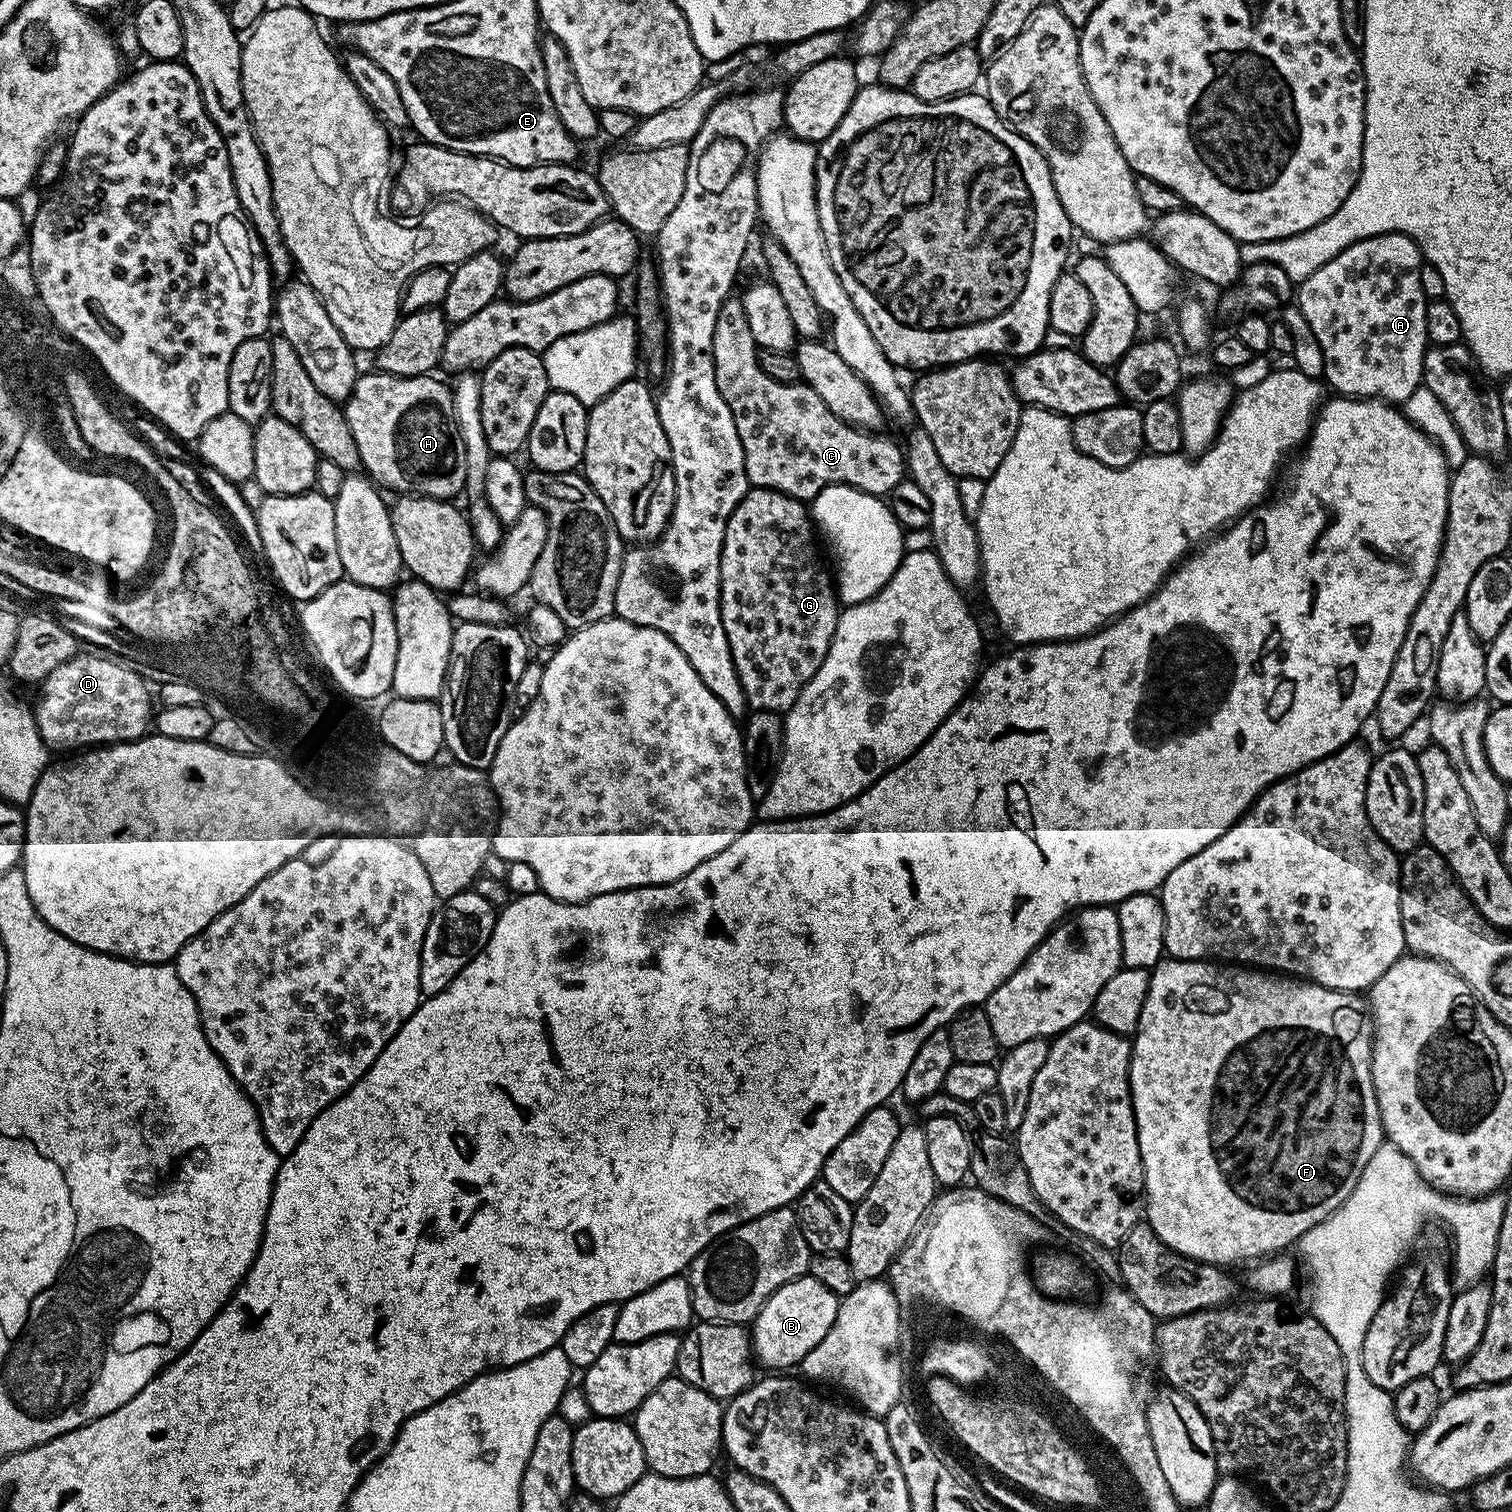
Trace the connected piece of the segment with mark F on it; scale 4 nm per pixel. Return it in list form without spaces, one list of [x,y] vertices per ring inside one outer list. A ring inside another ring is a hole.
[[[1161,959],[1155,968],[1151,969],[1148,978],[1148,989],[1142,1006],[1140,1021],[1131,1041],[1132,1061],[1128,1067],[1128,1081],[1132,1092],[1132,1105],[1134,1106],[1134,1118],[1138,1130],[1138,1150],[1142,1154],[1142,1166],[1144,1167],[1144,1202],[1146,1205],[1146,1223],[1152,1227],[1154,1234],[1170,1250],[1184,1256],[1188,1260],[1197,1260],[1200,1264],[1214,1264],[1217,1266],[1229,1266],[1228,1264],[1244,1264],[1247,1260],[1260,1262],[1265,1258],[1271,1258],[1288,1250],[1295,1245],[1318,1222],[1325,1220],[1333,1210],[1354,1190],[1362,1170],[1366,1170],[1366,1162],[1378,1150],[1380,1144],[1385,1143],[1386,1137],[1382,1118],[1378,1110],[1378,1098],[1374,1094],[1374,1082],[1372,1081],[1372,1034],[1374,1028],[1370,1023],[1370,1009],[1363,995],[1354,992],[1339,992],[1333,988],[1323,988],[1321,984],[1313,984],[1303,978],[1293,978],[1287,974],[1277,974],[1272,970],[1257,970],[1252,966],[1233,966],[1228,962],[1213,962],[1211,960],[1174,960]]]

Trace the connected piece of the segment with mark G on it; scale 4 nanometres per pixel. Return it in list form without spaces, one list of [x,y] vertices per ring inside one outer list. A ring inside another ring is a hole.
[[[749,487],[726,522],[726,538],[722,542],[720,559],[722,630],[726,630],[726,642],[730,642],[730,654],[734,658],[748,708],[757,712],[788,713],[804,685],[818,674],[818,666],[822,666],[830,650],[842,608],[833,577],[820,561],[816,540],[818,544],[809,505],[769,488]]]

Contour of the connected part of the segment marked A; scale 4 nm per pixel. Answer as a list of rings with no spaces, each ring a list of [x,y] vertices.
[[[1387,232],[1381,236],[1371,236],[1354,242],[1346,250],[1342,250],[1338,258],[1330,258],[1326,266],[1314,270],[1310,278],[1299,281],[1298,307],[1306,322],[1310,322],[1310,330],[1314,330],[1314,338],[1318,338],[1318,346],[1322,350],[1324,359],[1323,379],[1326,384],[1328,380],[1329,386],[1334,390],[1333,393],[1349,398],[1375,398],[1393,406],[1400,406],[1410,398],[1410,394],[1414,394],[1416,388],[1421,387],[1424,378],[1424,352],[1430,346],[1426,334],[1426,306],[1429,300],[1422,294],[1421,263],[1420,247],[1410,237],[1403,236],[1400,232]]]

